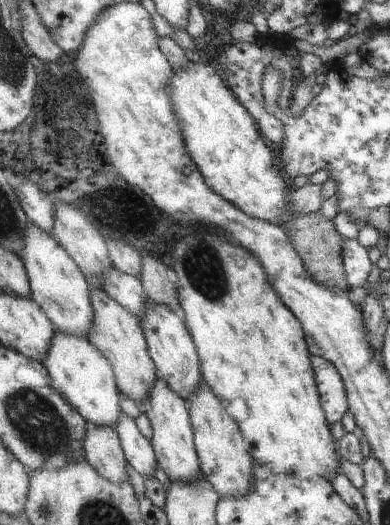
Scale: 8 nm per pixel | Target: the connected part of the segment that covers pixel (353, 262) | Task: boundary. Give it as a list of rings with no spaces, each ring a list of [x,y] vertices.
[[[345,238],[343,256],[350,287],[368,289],[367,279],[374,267],[374,263],[369,259],[369,251],[358,239]]]

